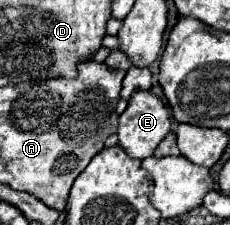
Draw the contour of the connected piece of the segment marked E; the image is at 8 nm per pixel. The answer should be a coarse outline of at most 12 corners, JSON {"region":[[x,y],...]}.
{"region":[[138,90],[120,116],[118,144],[148,158],[172,128],[170,108]]}

